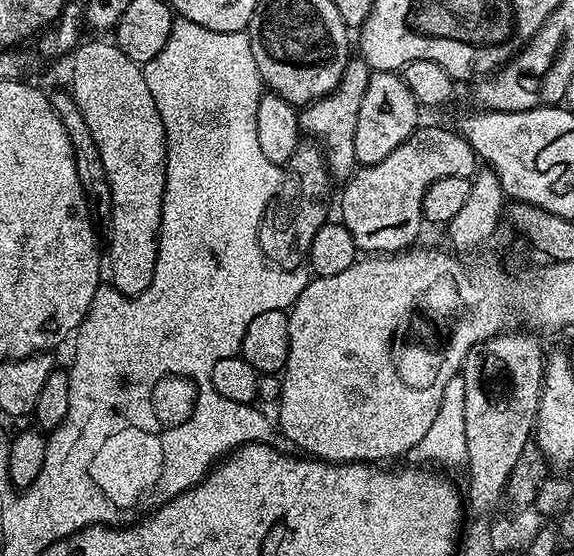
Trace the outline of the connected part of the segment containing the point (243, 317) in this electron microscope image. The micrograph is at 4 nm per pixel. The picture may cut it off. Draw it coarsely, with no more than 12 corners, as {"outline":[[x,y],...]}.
{"outline":[[244,32],[143,65],[168,147],[154,278],[93,303],[47,437],[62,540],[274,424],[214,390],[310,279],[260,249]]}

